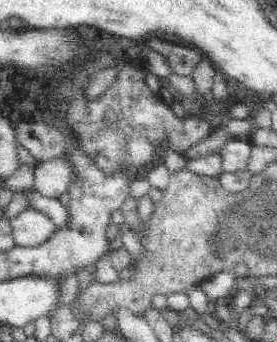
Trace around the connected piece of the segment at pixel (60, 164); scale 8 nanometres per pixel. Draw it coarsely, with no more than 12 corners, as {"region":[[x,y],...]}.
{"region":[[69,151],[33,170],[33,187],[57,200],[80,178]]}

